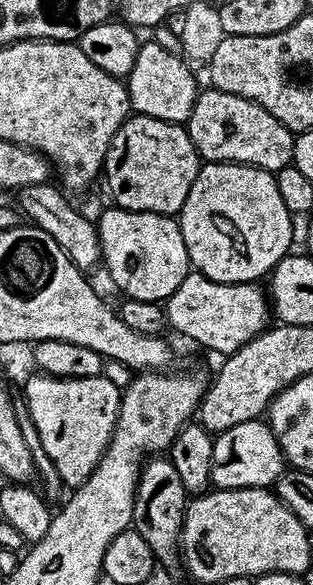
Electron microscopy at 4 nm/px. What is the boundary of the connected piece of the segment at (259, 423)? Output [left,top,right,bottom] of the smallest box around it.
[212,418,286,491]

